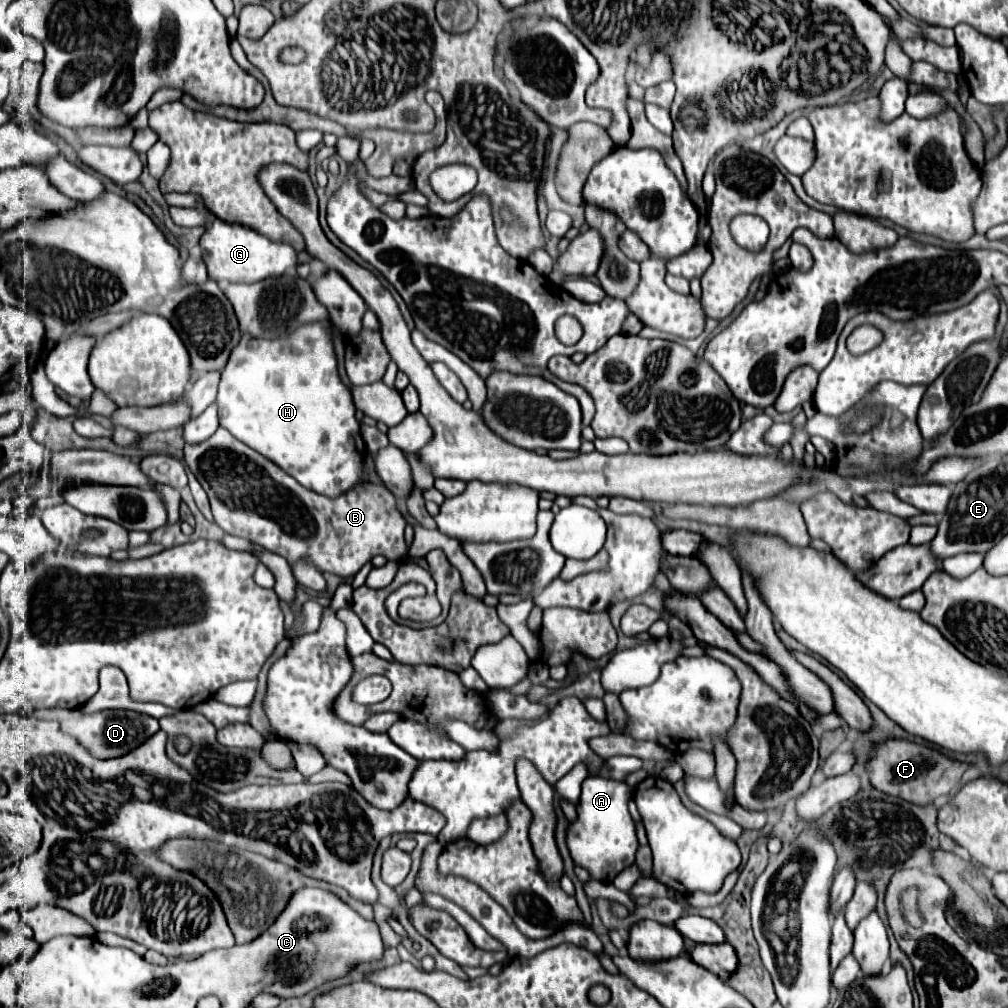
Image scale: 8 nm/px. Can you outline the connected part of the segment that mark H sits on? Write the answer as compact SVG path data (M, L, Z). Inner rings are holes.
M331 319L305 323L293 333L277 339L259 339L245 333L221 371L217 407L221 427L315 493L337 497L337 493L349 489L353 481L365 479L361 473L365 441L355 417L351 391L345 383L341 383L341 379L337 379Z

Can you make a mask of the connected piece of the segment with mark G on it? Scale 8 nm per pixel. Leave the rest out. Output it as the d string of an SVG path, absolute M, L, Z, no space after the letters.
M215 219L201 237L203 257L209 269L209 277L215 281L229 283L257 283L267 277L279 277L289 267L297 265L297 251L289 243L273 241L265 235L255 233L243 225L233 225Z

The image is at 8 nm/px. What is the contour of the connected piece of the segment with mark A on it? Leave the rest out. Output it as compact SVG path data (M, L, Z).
M587 777L581 785L581 799L577 805L577 821L567 829L567 847L575 865L585 867L597 881L613 881L627 865L635 863L639 849L635 823L629 815L629 801L635 789L605 777Z

